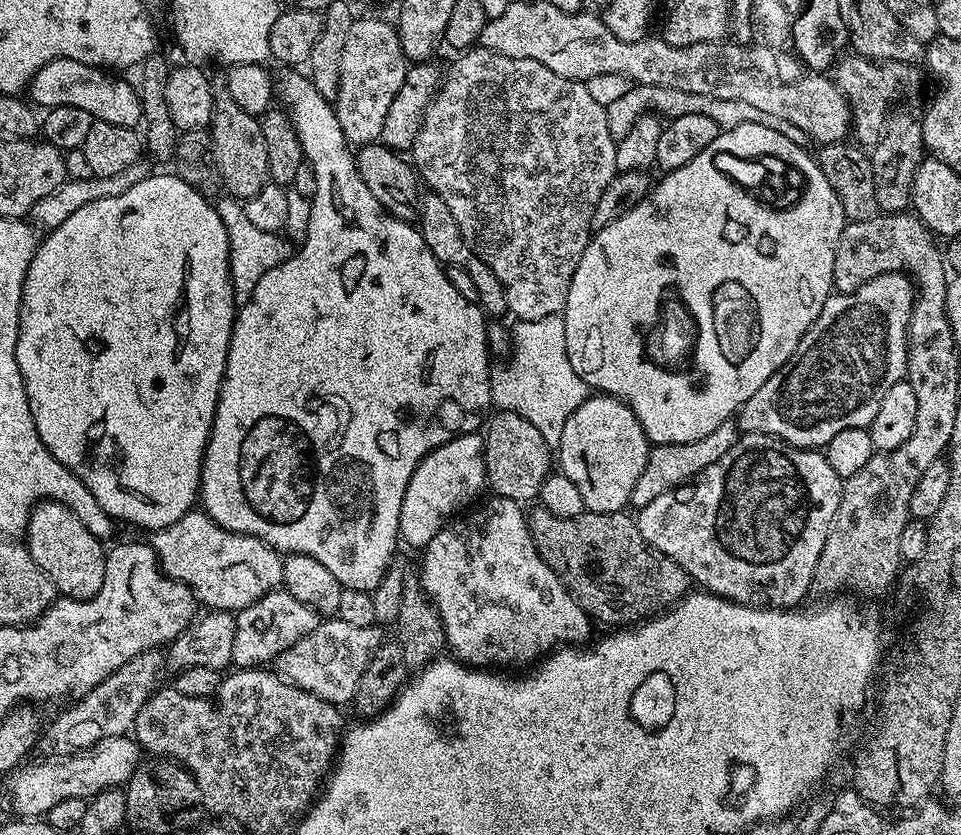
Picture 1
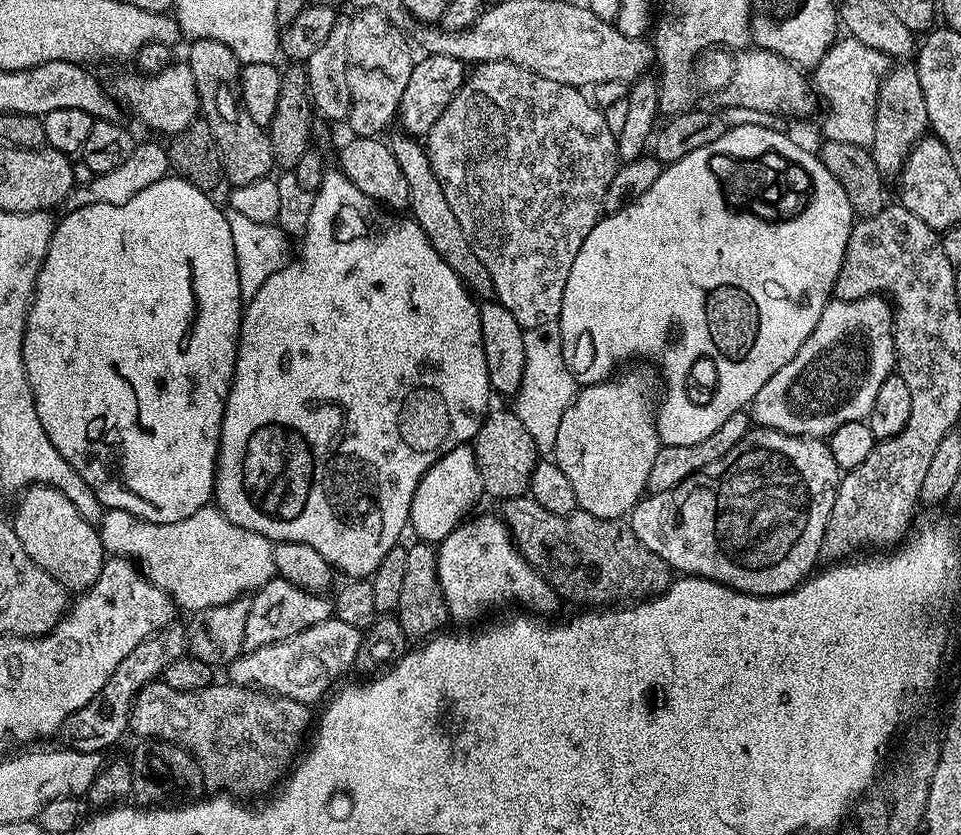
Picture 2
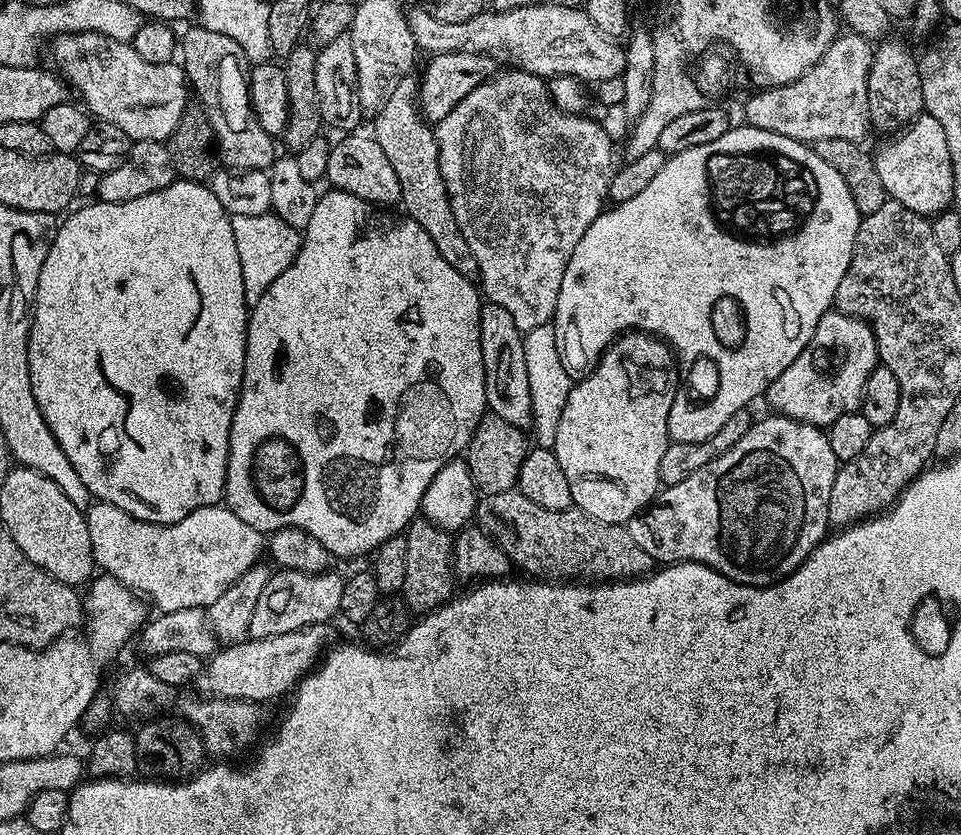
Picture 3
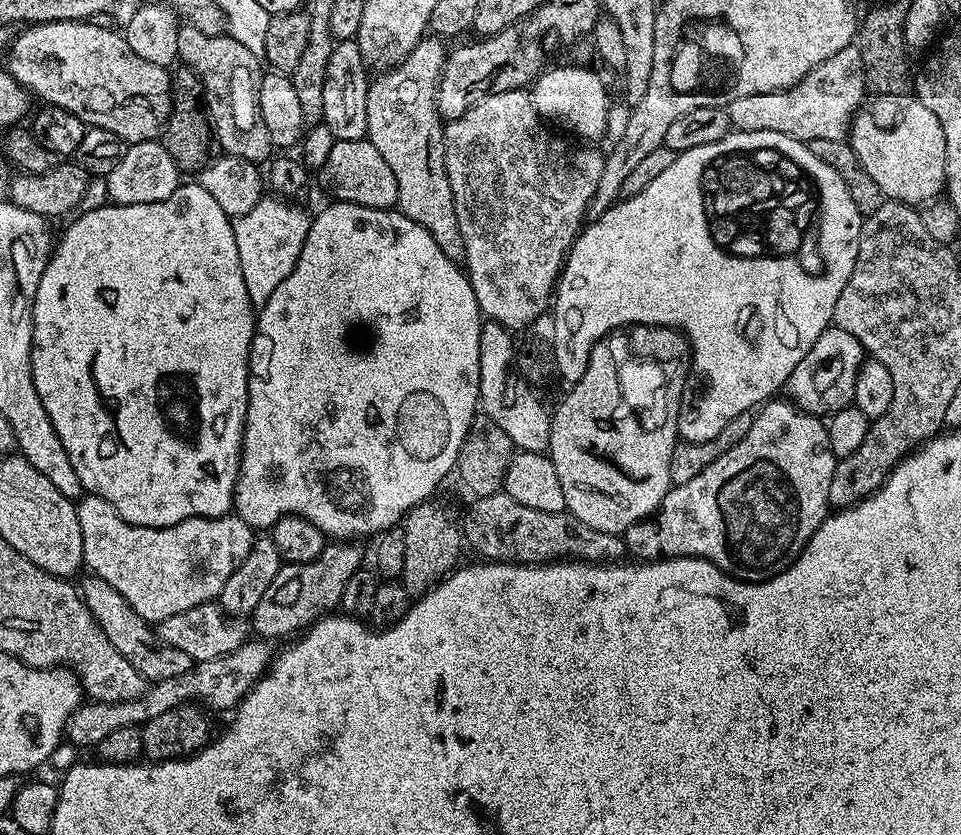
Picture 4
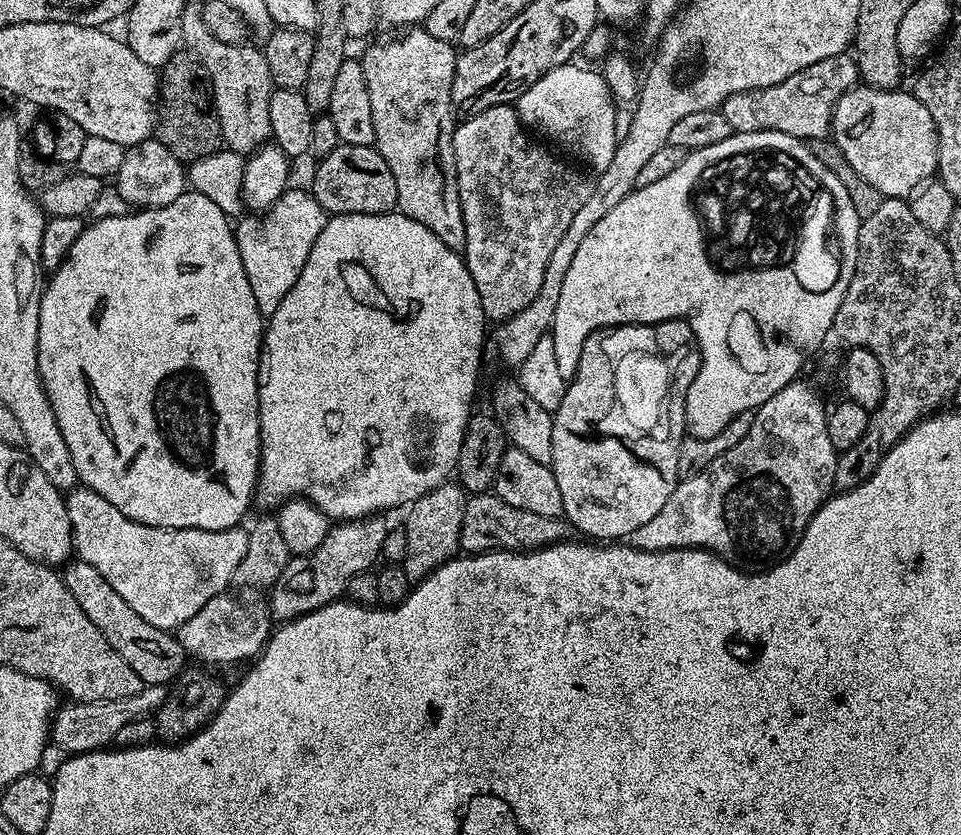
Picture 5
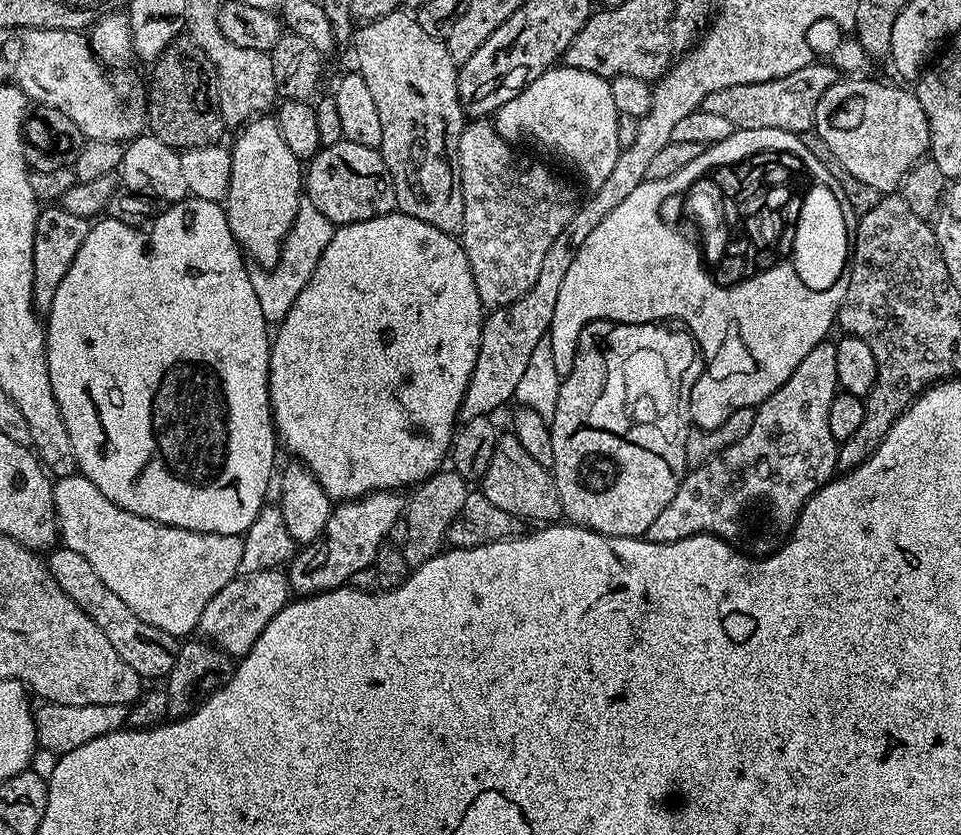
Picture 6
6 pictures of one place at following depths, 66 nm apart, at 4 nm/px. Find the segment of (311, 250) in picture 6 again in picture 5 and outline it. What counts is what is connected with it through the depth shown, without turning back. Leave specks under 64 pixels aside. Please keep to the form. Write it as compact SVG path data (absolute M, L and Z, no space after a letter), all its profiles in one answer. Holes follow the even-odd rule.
M289 186L261 216L264 216L261 220L241 219L234 231L250 290L254 290L254 302L258 302L260 315L267 318L278 310L278 302L282 302L294 282L298 282L298 274L302 274L302 266L306 266L306 258L310 258L318 234L322 234L326 213L311 191Z

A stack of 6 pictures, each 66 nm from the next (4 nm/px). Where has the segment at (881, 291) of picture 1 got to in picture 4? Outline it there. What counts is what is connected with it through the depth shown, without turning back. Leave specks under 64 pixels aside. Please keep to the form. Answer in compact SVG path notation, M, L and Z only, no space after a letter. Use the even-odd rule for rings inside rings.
M829 326L818 342L810 346L806 358L794 366L786 385L787 399L803 412L811 412L821 418L843 408L853 407L854 382L865 359L864 347L858 338L854 338L854 334L846 334L846 330Z

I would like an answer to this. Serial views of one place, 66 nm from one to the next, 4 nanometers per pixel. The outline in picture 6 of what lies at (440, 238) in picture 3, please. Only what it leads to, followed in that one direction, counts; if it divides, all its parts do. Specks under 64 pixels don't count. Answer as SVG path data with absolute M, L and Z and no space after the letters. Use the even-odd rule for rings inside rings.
M397 10L377 20L369 20L355 29L355 67L374 97L374 106L378 106L378 119L382 122L382 142L378 151L394 182L397 209L410 218L418 218L418 222L426 222L446 234L459 237L464 230L464 203L458 142L464 133L466 117L458 94L458 65L447 43L430 38L430 34L418 26L415 15L404 11Z

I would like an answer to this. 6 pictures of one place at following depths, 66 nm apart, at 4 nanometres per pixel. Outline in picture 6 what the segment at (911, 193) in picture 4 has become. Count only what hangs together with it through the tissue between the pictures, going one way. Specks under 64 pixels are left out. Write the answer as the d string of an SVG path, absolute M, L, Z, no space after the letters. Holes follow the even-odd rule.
M840 78L822 98L816 107L814 130L830 146L834 158L854 174L854 178L874 186L882 194L892 194L899 189L904 175L913 166L925 159L930 152L930 126L926 110L918 102L915 91L908 92L899 83L883 84L880 80L856 80L860 78Z

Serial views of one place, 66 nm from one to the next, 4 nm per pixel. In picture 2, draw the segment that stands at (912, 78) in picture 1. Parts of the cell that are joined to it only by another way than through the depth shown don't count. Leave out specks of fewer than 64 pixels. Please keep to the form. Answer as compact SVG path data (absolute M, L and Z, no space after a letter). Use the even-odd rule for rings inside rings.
M849 34L830 45L822 62L818 62L814 69L814 92L822 101L822 108L825 108L824 140L850 142L859 148L871 149L878 90L884 75L893 66L886 53L869 48Z

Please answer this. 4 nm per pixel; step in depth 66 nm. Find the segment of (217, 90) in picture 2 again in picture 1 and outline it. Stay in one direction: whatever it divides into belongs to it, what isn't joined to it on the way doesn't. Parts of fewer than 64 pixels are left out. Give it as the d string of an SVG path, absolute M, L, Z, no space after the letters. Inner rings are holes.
M220 94L216 96L210 131L223 191L241 202L254 198L254 194L270 182L266 166L266 141L262 138L259 119L246 114L246 110L238 110L227 94Z

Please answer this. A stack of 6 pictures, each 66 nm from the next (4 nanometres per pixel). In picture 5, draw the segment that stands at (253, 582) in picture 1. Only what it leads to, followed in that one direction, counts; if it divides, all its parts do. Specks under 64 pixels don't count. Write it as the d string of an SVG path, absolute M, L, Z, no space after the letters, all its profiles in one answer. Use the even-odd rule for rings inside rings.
M83 486L71 489L66 499L75 555L90 562L122 594L122 602L150 626L175 630L186 618L194 618L210 598L233 583L234 570L246 554L248 533L240 526L226 530L146 526L126 518L104 496Z

